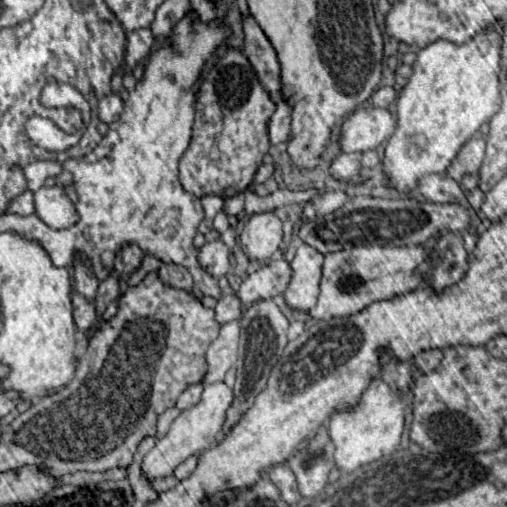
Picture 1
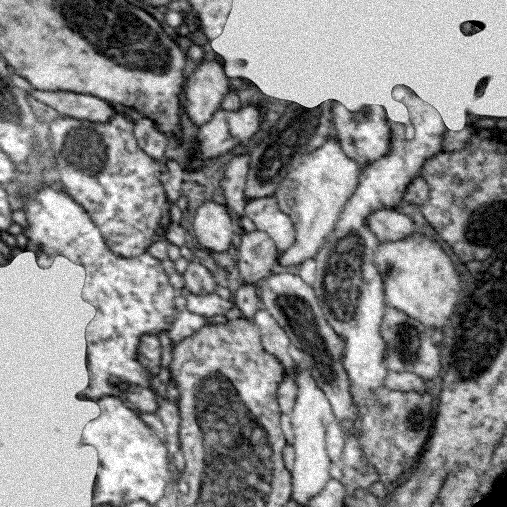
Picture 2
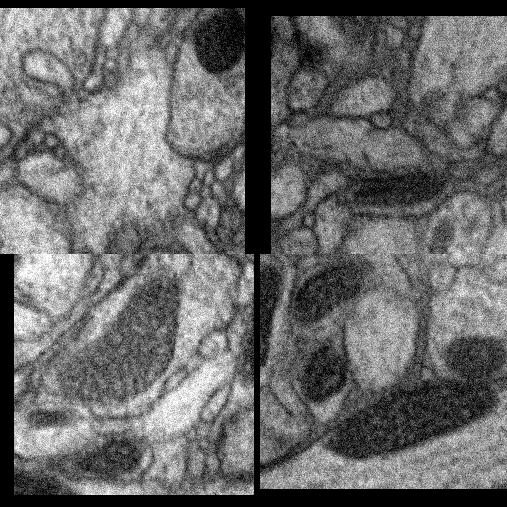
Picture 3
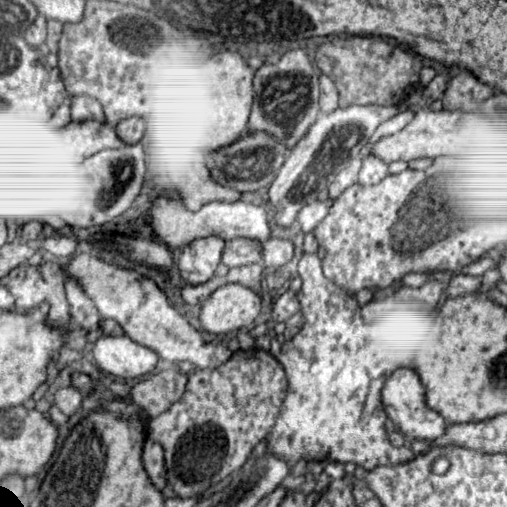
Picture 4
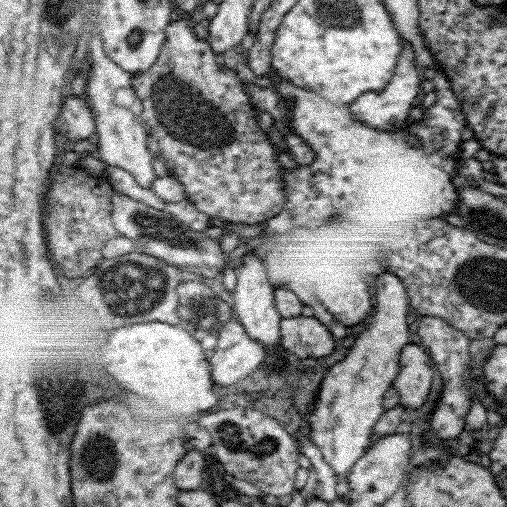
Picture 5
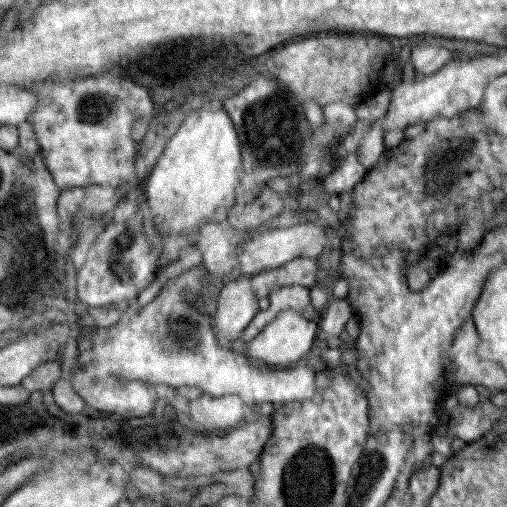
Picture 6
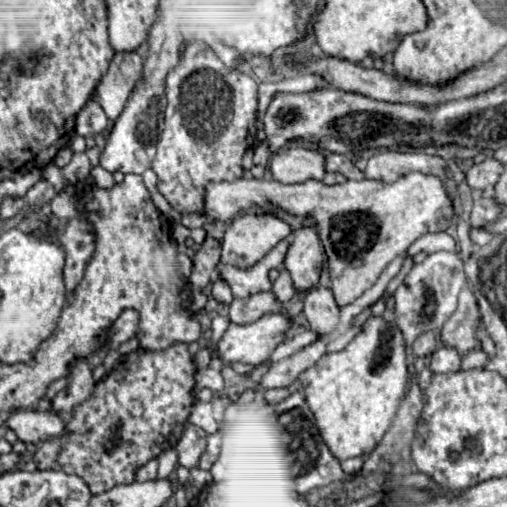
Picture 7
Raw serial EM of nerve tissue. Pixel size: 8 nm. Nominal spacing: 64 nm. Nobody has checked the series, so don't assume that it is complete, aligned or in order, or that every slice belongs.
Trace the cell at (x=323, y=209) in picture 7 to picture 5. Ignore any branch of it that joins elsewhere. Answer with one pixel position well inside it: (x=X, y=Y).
(x=350, y=399)

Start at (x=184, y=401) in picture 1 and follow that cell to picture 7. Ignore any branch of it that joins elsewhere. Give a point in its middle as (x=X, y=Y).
(x=193, y=443)

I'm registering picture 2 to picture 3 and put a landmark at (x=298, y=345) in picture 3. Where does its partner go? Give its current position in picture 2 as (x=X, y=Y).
(x=361, y=336)

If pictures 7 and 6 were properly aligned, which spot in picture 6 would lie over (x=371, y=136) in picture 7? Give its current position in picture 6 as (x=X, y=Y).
(x=150, y=429)

